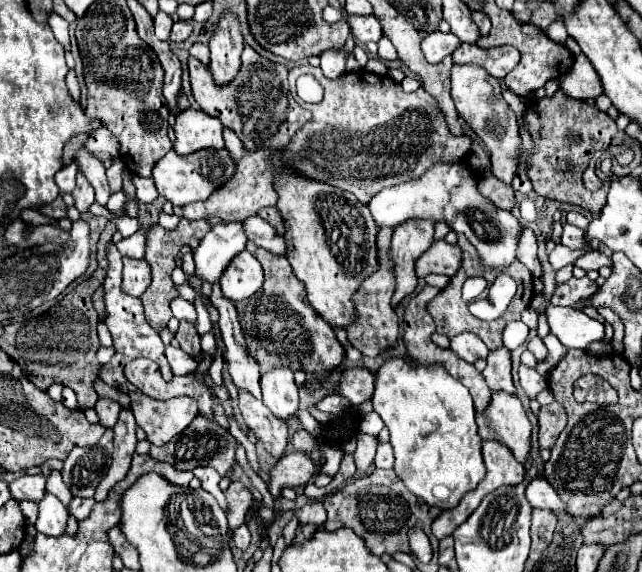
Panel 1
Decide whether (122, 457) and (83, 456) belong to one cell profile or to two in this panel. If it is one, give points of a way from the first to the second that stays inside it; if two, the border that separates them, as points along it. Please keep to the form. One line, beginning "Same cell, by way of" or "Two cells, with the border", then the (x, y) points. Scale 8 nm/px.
Two cells, with the border (94, 498), (96, 489), (104, 480), (112, 462), (113, 428)

